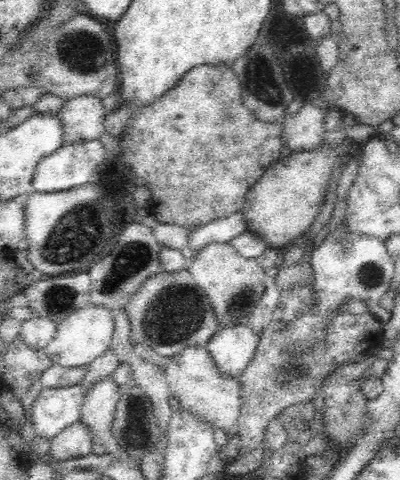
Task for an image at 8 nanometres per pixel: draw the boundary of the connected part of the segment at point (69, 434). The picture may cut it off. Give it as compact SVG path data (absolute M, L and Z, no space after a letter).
M83 422L67 426L61 434L51 438L51 452L47 460L53 462L67 462L75 458L85 458L91 454L93 446L93 434L89 428L85 428Z

